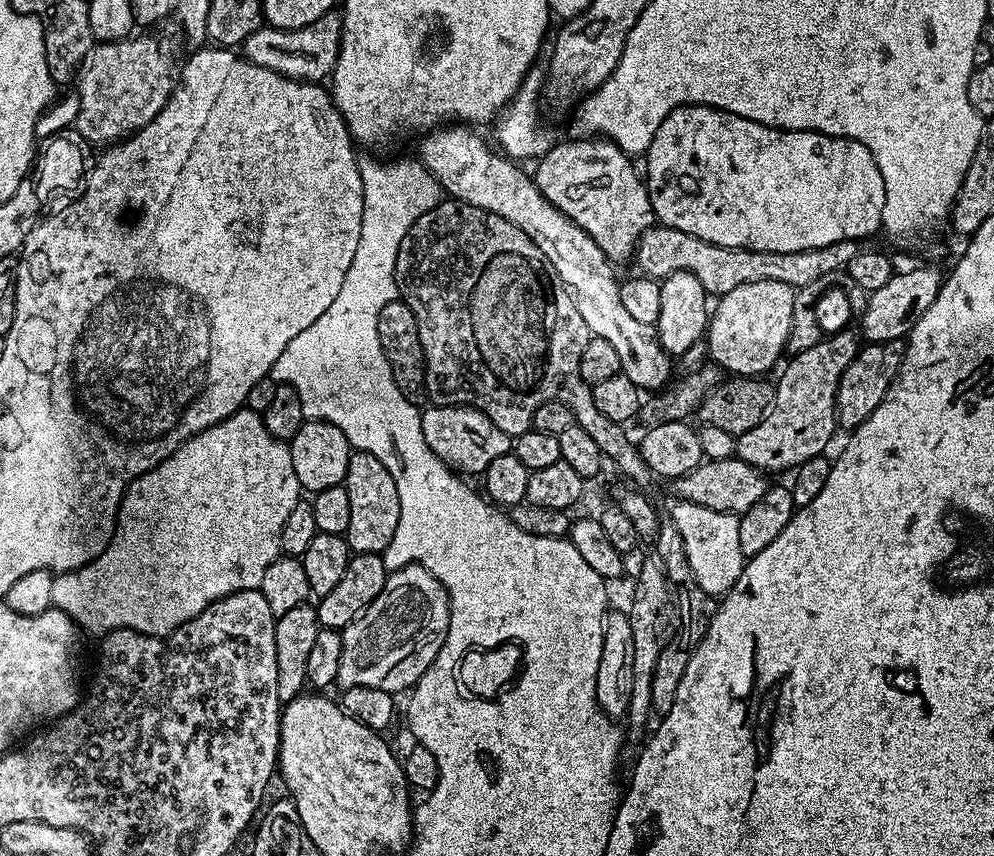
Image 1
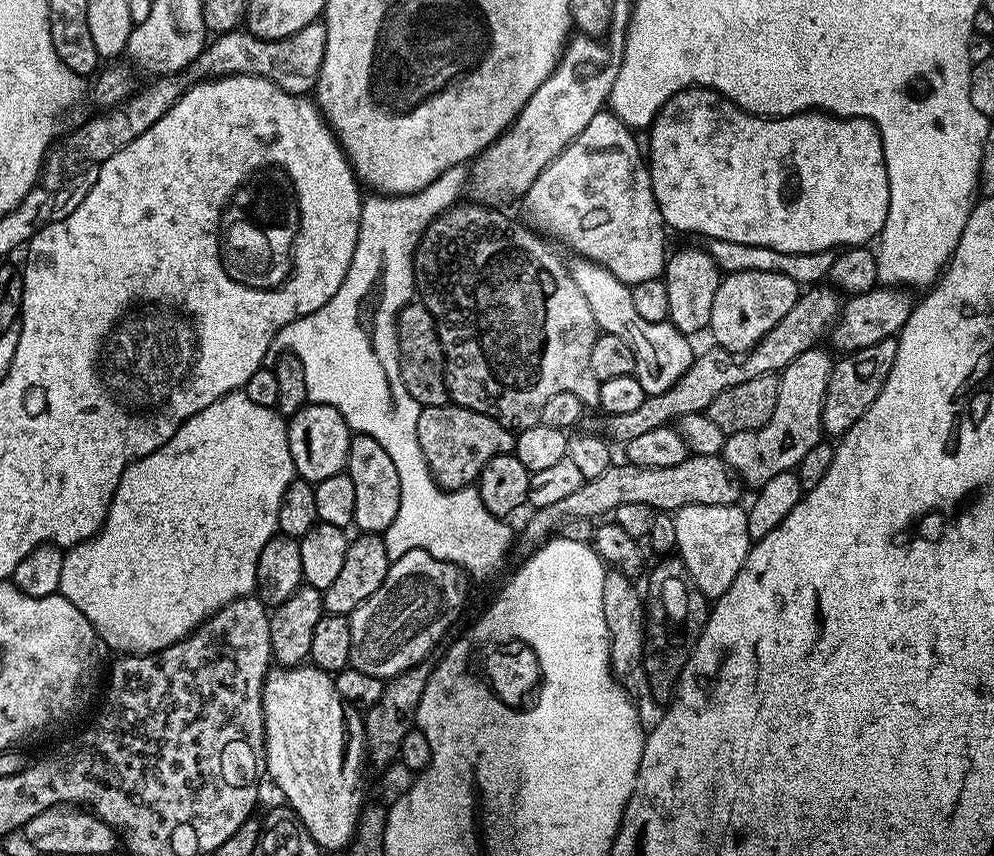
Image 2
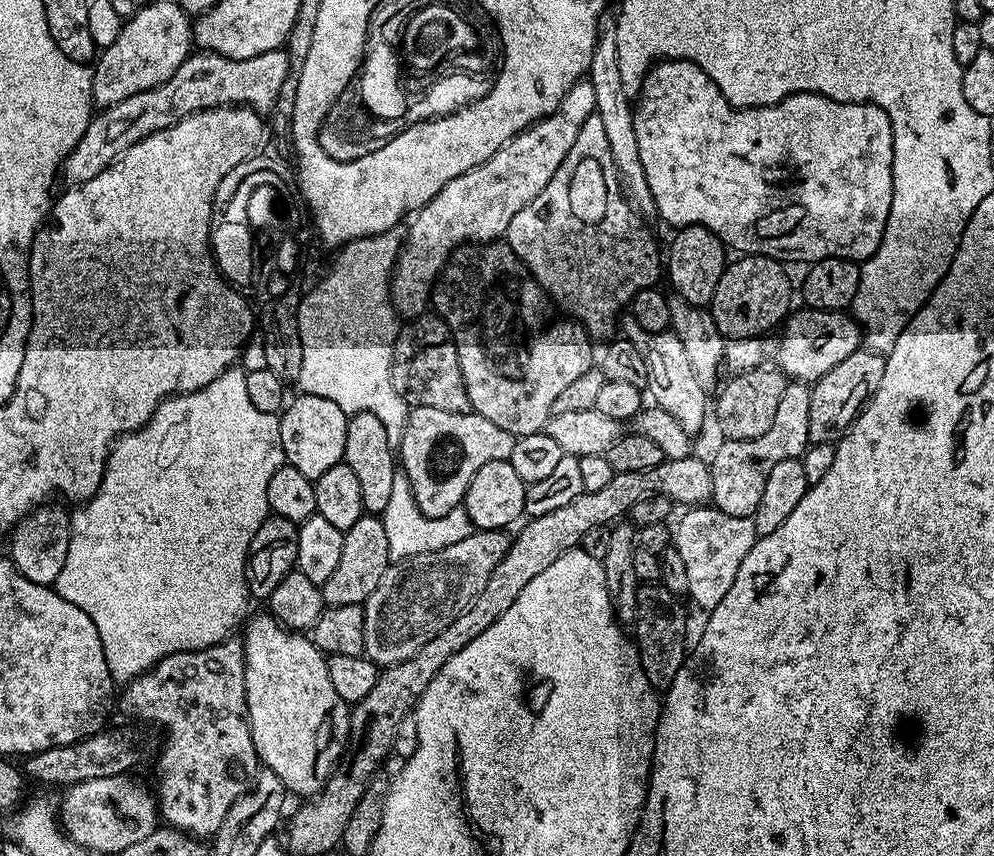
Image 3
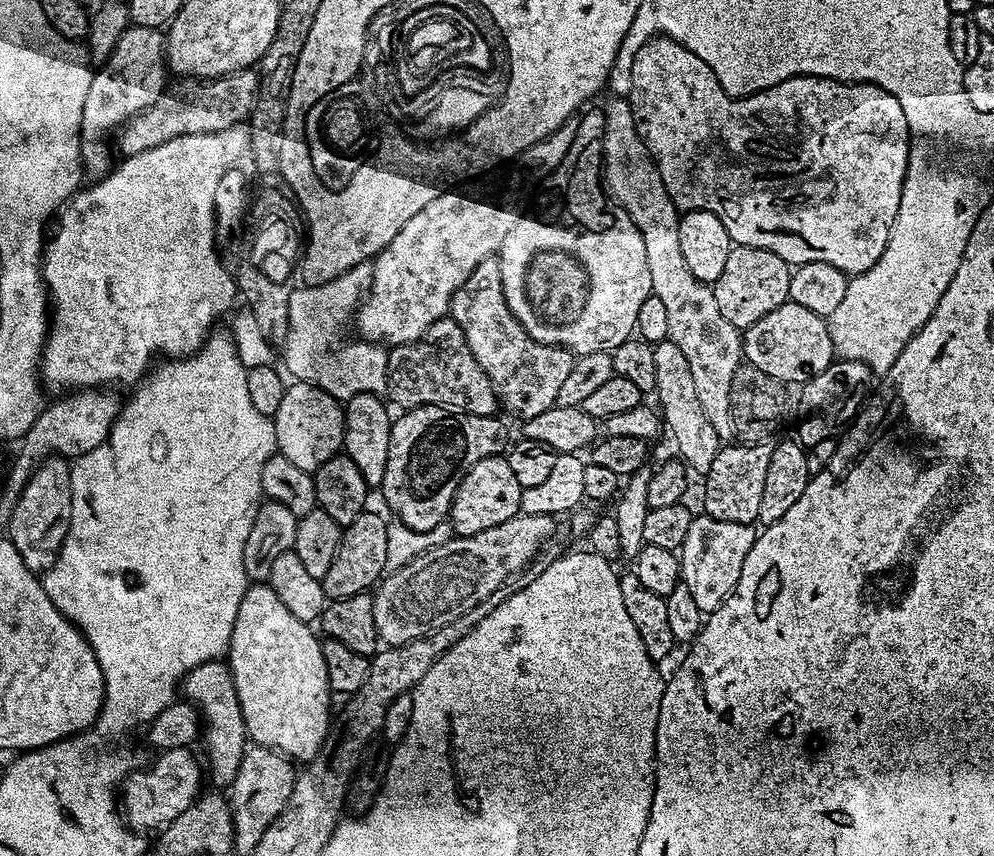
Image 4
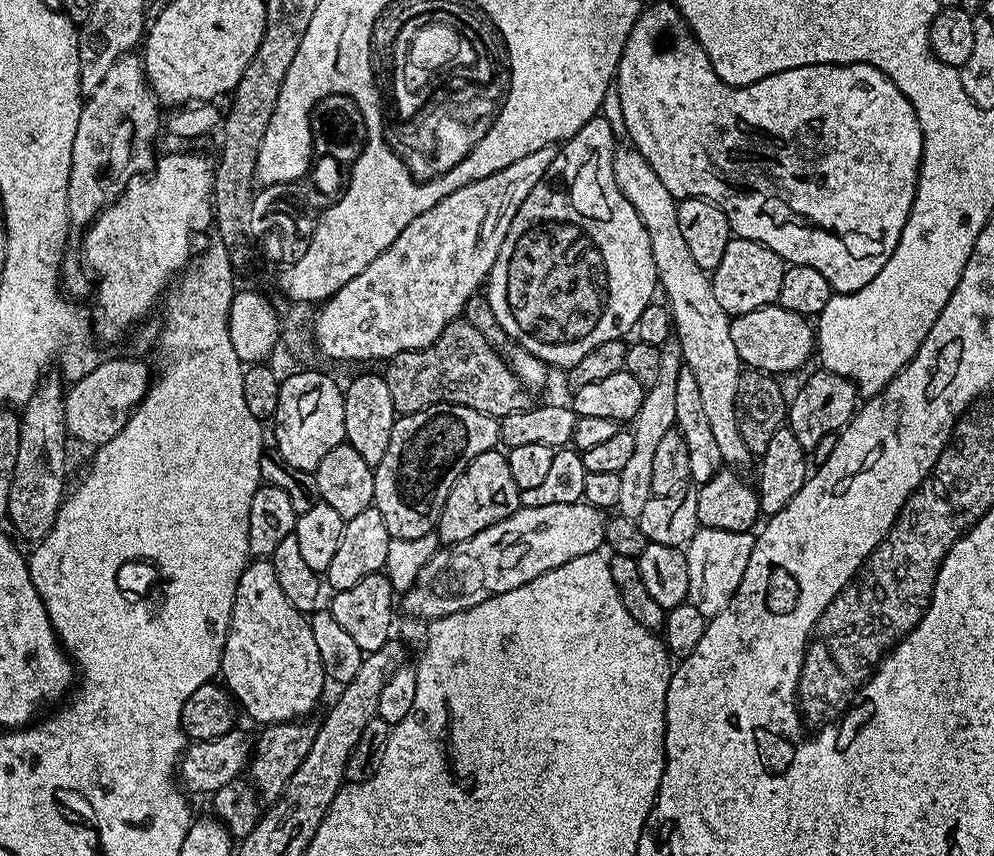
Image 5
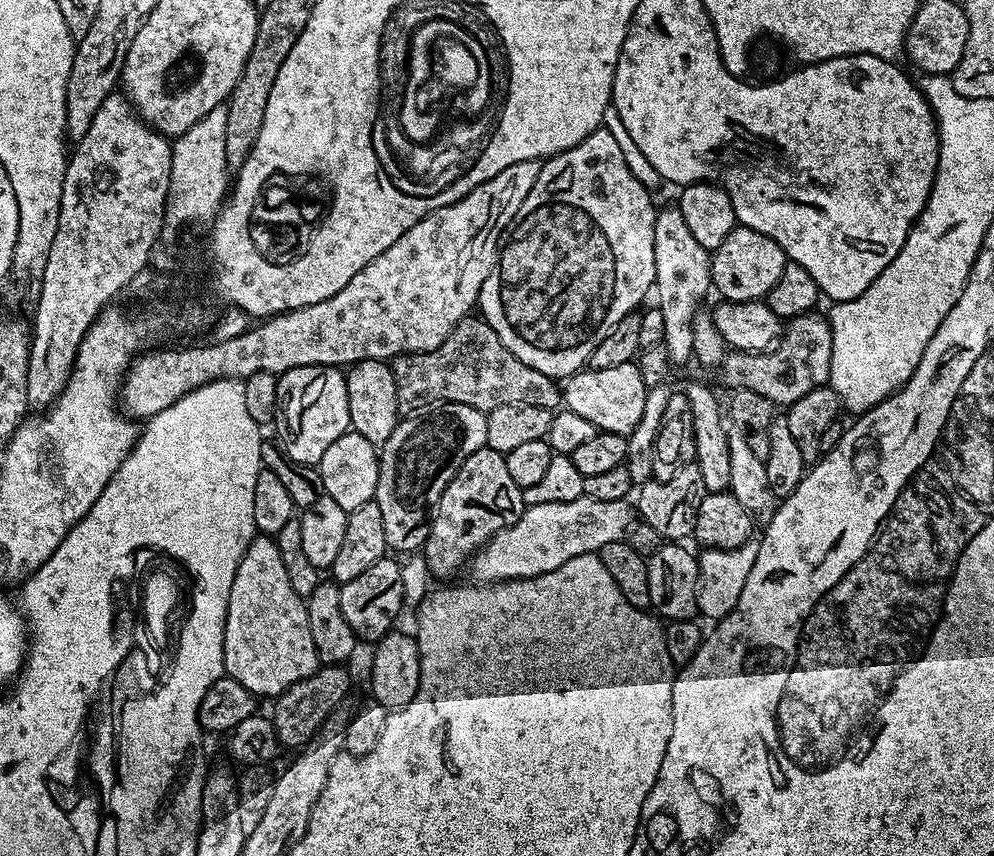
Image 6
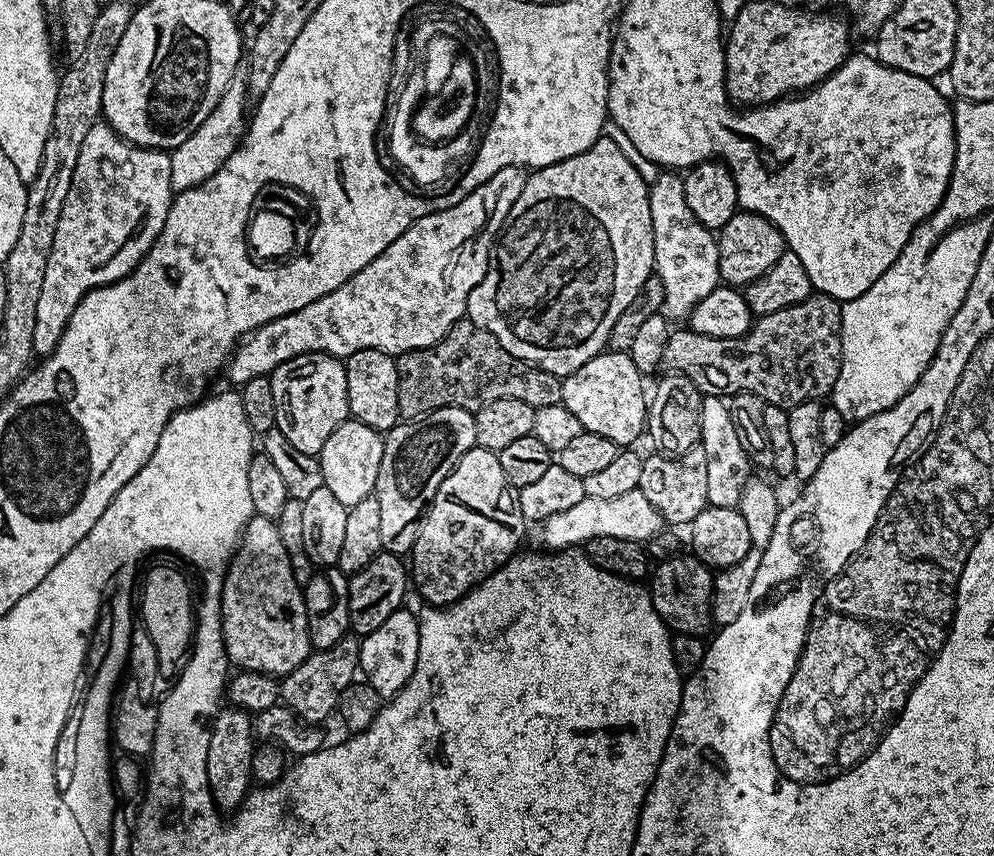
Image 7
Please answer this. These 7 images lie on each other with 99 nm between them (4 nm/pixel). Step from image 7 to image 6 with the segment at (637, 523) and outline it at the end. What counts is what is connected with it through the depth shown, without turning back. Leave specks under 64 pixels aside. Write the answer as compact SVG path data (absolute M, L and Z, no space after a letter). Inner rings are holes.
M579 496L574 502L542 502L525 507L522 518L509 524L498 534L494 534L485 542L483 548L470 558L473 581L480 584L496 585L499 580L521 580L558 570L558 566L568 564L570 558L599 553L606 542L623 540L634 523L634 508L628 500L618 502L598 502L589 496Z

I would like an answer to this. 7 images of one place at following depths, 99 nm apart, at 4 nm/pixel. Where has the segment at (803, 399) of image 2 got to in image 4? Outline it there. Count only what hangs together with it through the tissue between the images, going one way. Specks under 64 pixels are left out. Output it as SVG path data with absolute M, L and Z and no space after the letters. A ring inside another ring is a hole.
M742 442L723 445L715 455L713 465L703 477L703 513L720 522L742 522L753 525L757 521L762 502L763 483L774 446L768 442L746 445Z

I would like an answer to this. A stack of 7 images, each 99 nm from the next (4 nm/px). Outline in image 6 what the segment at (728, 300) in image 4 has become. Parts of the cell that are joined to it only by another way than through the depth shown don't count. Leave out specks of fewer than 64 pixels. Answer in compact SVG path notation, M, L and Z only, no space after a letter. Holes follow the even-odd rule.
M737 226L726 234L722 246L711 253L712 288L721 292L724 300L746 302L747 300L764 300L768 291L782 278L782 270L786 257L782 246L774 242L774 238L766 238L766 234L758 234L758 230L750 230Z

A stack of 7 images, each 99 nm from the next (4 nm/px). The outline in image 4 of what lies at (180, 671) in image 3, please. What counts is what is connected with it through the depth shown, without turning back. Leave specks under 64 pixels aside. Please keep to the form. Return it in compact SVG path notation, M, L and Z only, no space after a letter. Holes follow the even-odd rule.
M223 659L202 662L202 666L194 666L194 670L185 674L182 681L182 696L185 701L196 706L202 717L202 743L204 742L204 748L208 751L208 760L206 756L207 775L216 784L231 785L232 779L238 774L238 766L242 762L245 747L250 740L242 718L242 706L238 702L238 694L234 690L232 671L228 669L227 663Z

